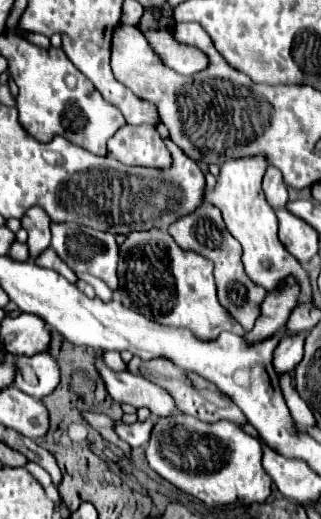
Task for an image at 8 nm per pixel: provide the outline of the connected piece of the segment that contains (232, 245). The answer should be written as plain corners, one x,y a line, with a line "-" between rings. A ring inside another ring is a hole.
204,203
196,213
190,213
186,217
182,217
180,221
176,221
174,225
170,225
168,233
176,239
176,243
182,249
192,249
192,251
200,253
202,257
208,257
210,261
214,261
218,301
248,333
260,315
260,305
266,297
266,289
256,285
252,279
248,279
244,265
242,265
242,247
226,229
222,213
212,203

